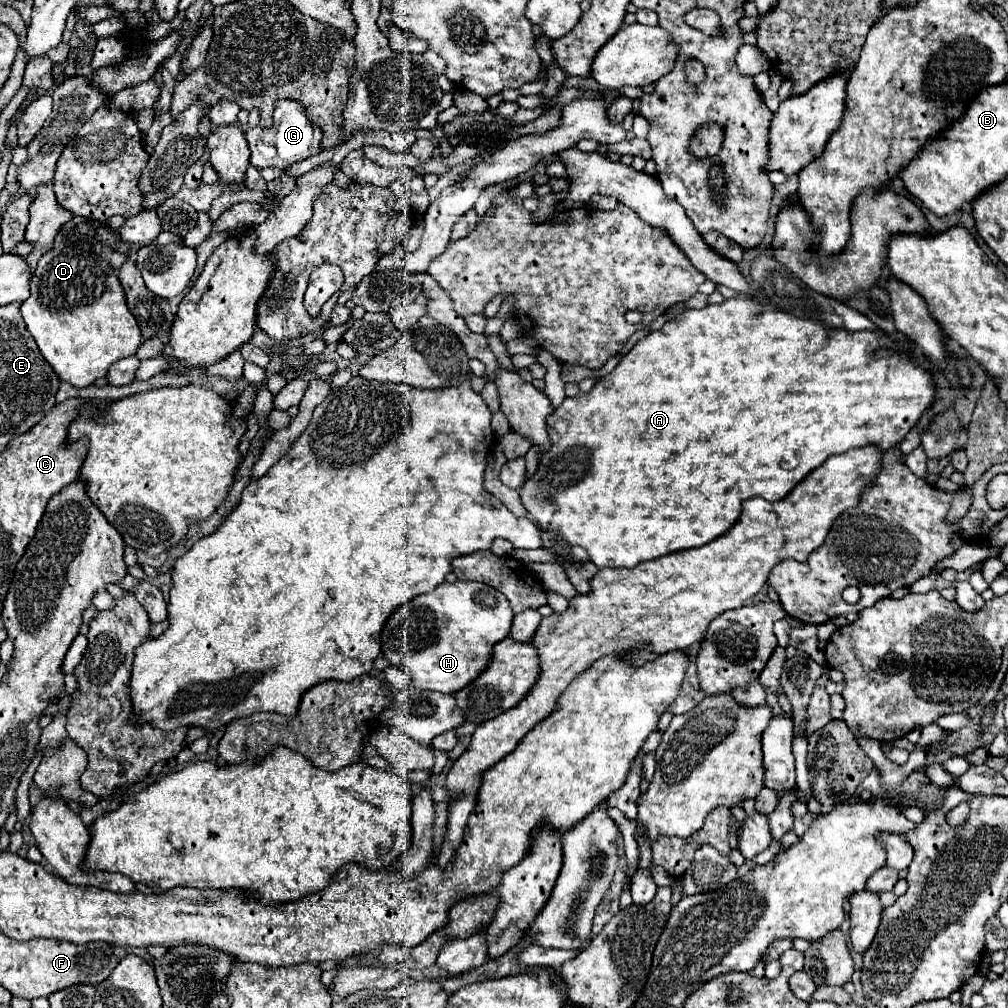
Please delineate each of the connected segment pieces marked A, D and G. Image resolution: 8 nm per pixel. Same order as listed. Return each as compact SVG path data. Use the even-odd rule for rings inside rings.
M747 297L727 299L721 305L707 305L705 309L687 309L679 319L667 321L663 329L649 331L643 339L639 339L633 349L621 357L613 373L599 379L589 393L581 391L575 397L565 397L565 401L547 417L547 433L551 439L551 447L539 461L537 471L521 487L521 501L533 521L543 531L551 531L569 547L583 547L589 553L589 559L599 569L635 567L641 561L657 559L667 553L701 547L713 541L715 537L723 535L737 521L741 513L741 503L745 499L763 497L767 501L779 501L809 471L819 467L831 455L839 455L849 449L865 447L871 443L881 449L891 449L905 439L909 429L933 403L935 383L923 367L911 361L899 357L873 359L871 353L885 345L901 347L895 337L879 337L873 331L833 331L829 339L821 323L801 321L781 309L775 309L773 305L749 303ZM541 493L549 493L549 499L545 499Z
M51 249L45 253L31 277L31 297L21 305L21 315L27 331L33 335L41 355L53 367L57 377L75 387L89 387L105 377L113 363L135 355L143 341L137 321L125 305L125 293L117 279L117 271L93 249Z
M287 99L277 101L273 111L273 125L269 129L261 129L261 125L243 127L243 133L251 149L251 165L257 169L263 169L263 167L287 169L307 157L317 155L321 151L321 139L323 139L321 127L309 121L305 107L299 101L287 101Z

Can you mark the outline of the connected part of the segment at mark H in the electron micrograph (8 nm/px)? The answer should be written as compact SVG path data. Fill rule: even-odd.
M473 581L441 583L433 593L415 597L389 617L381 653L391 665L409 671L417 689L455 693L485 669L491 647L509 635L511 621L513 611L501 591Z

